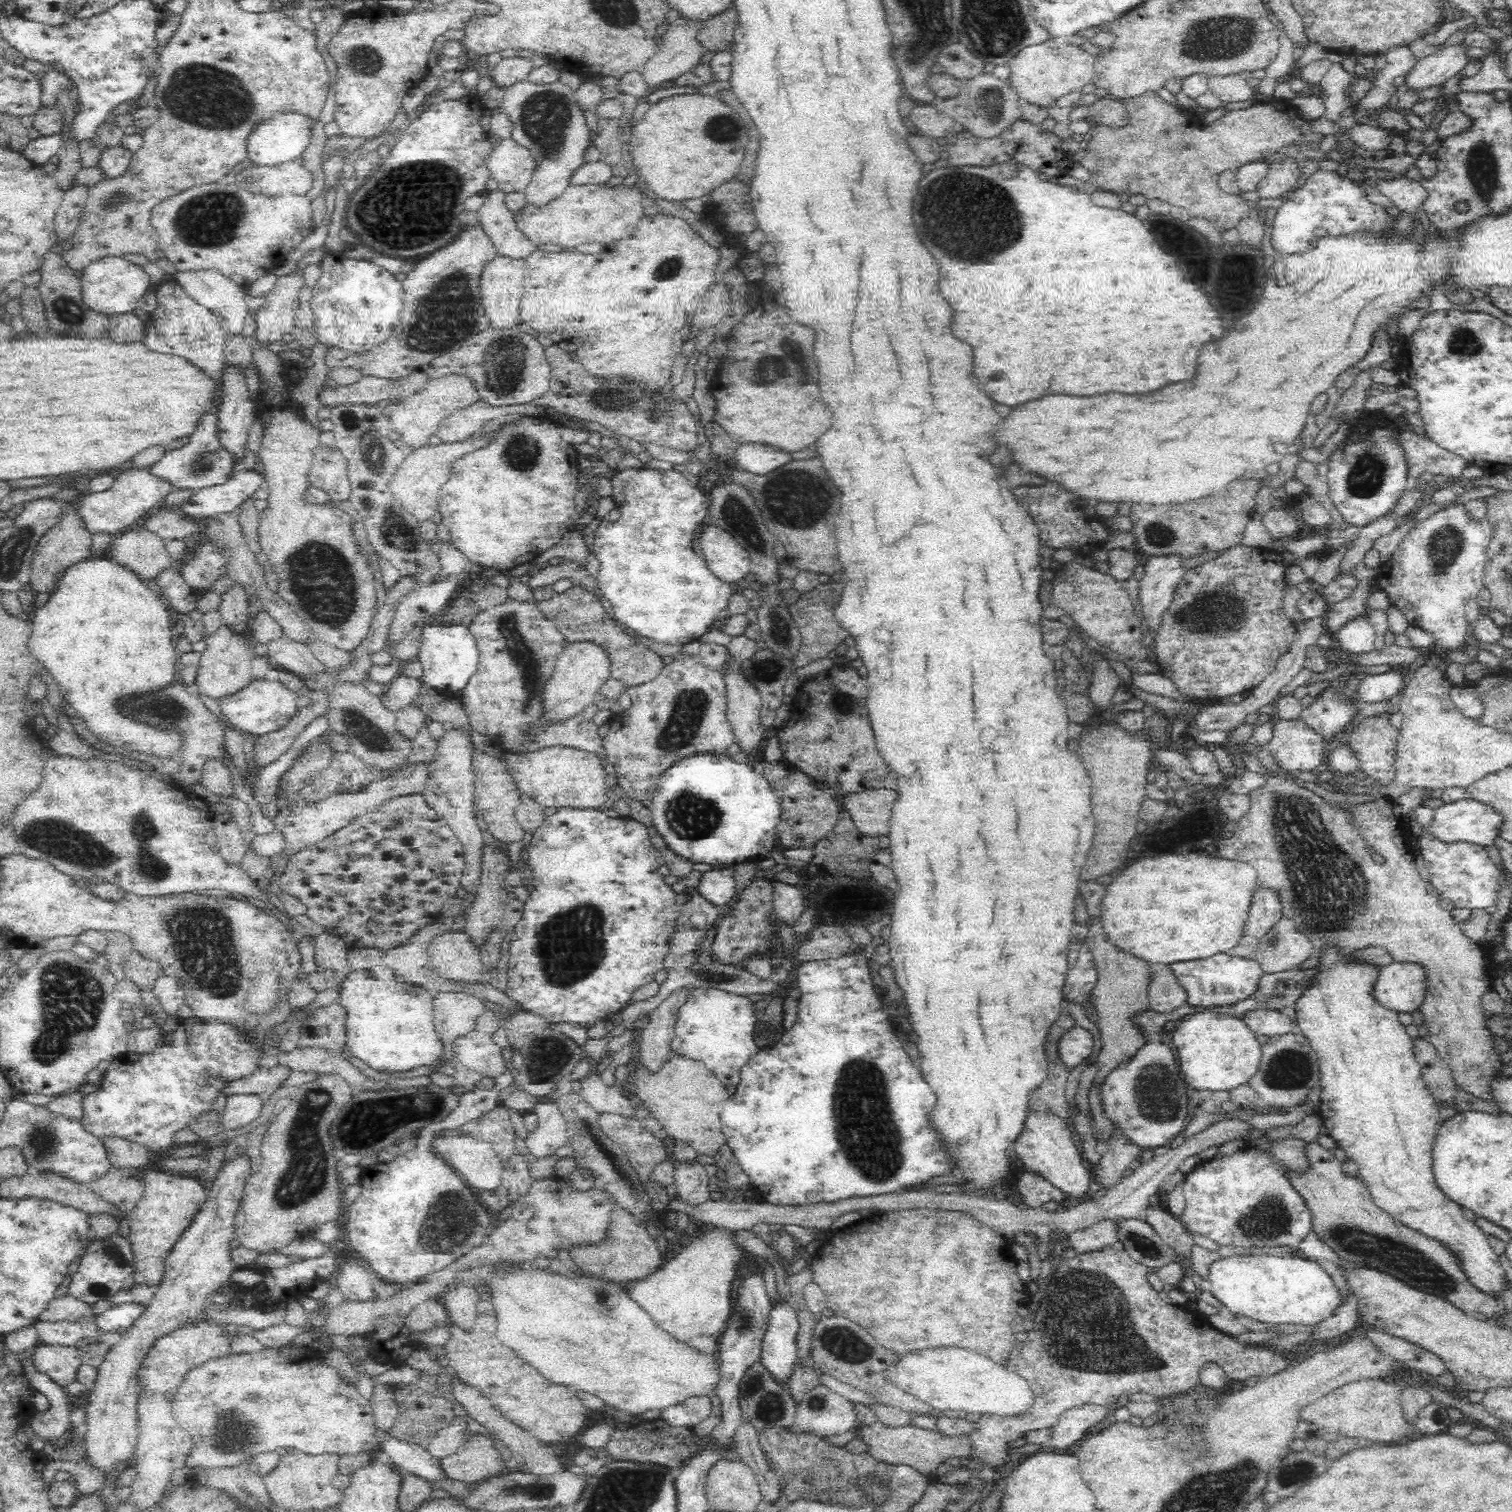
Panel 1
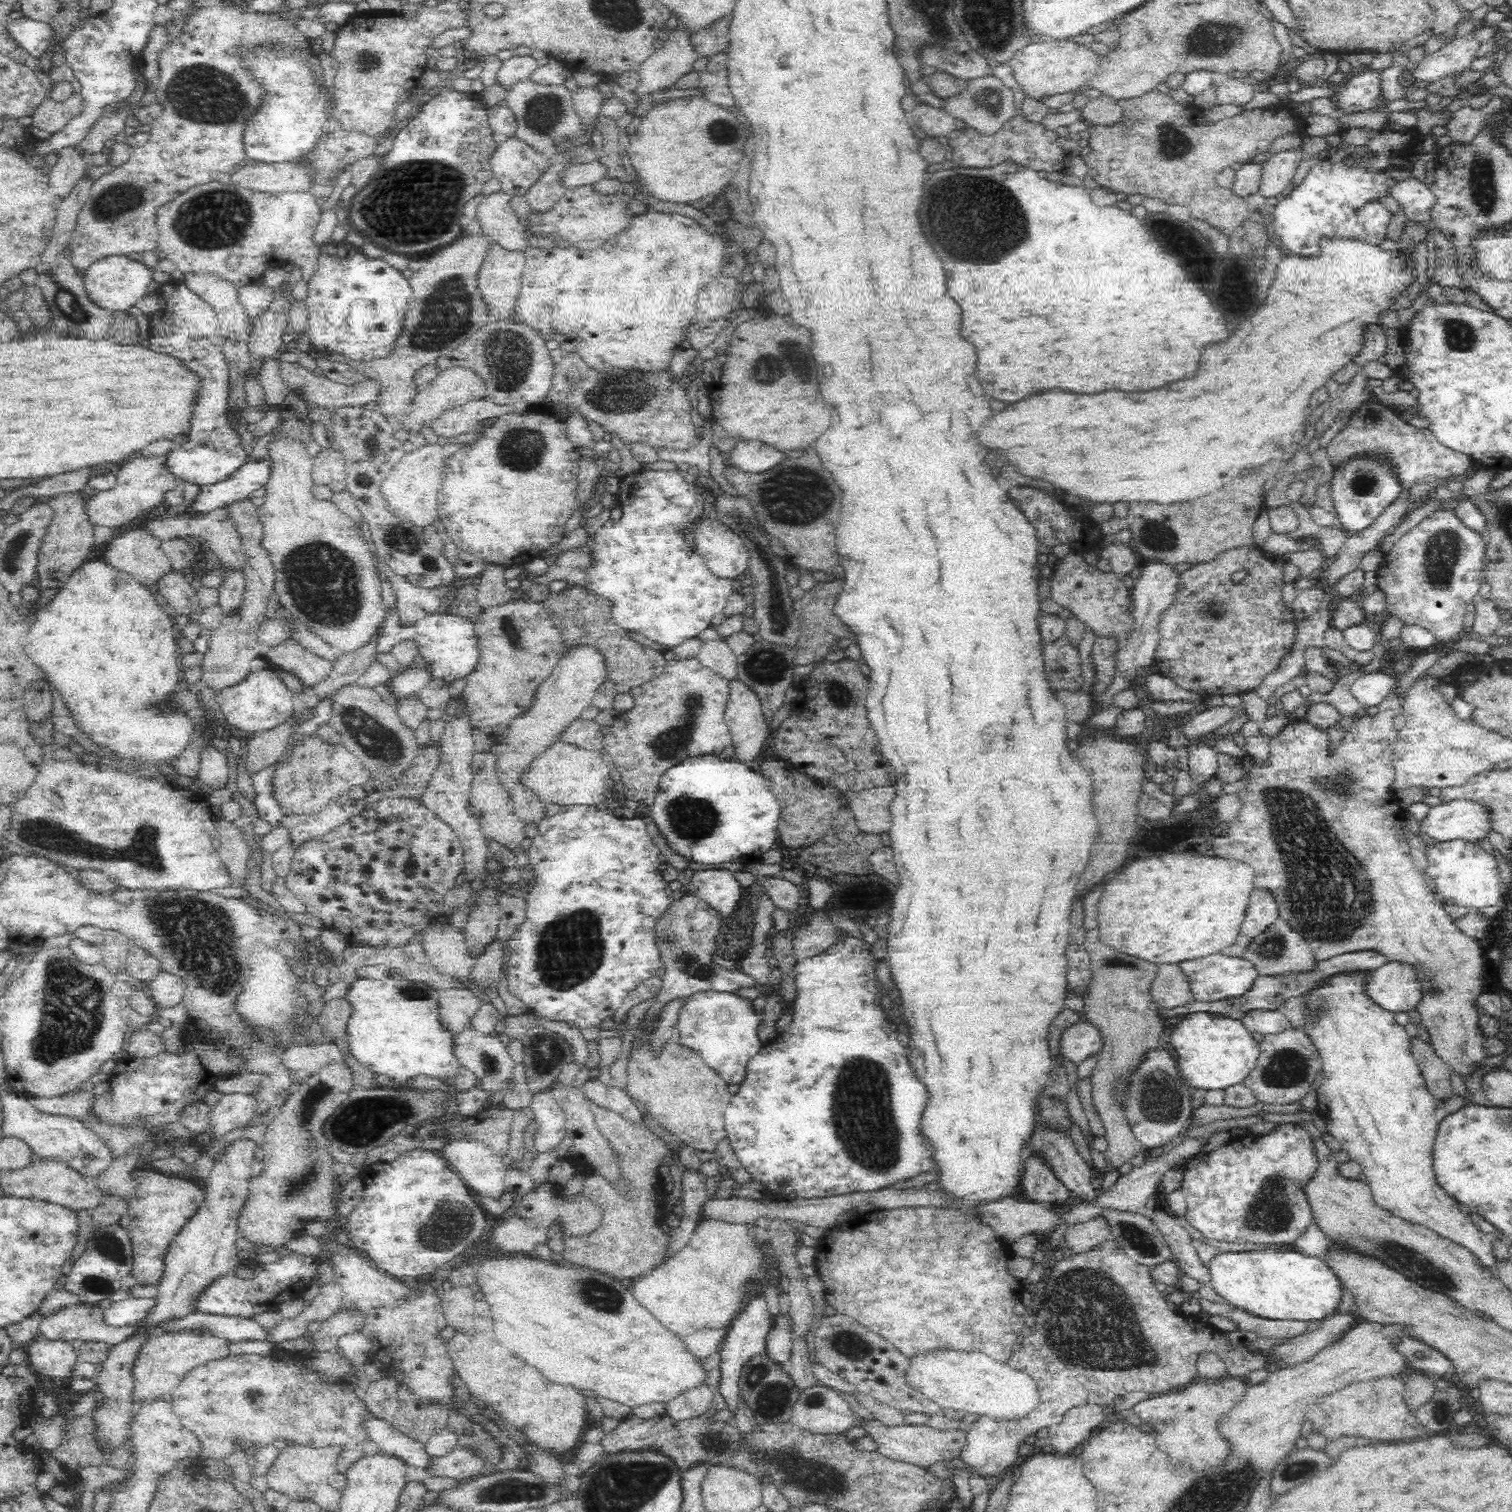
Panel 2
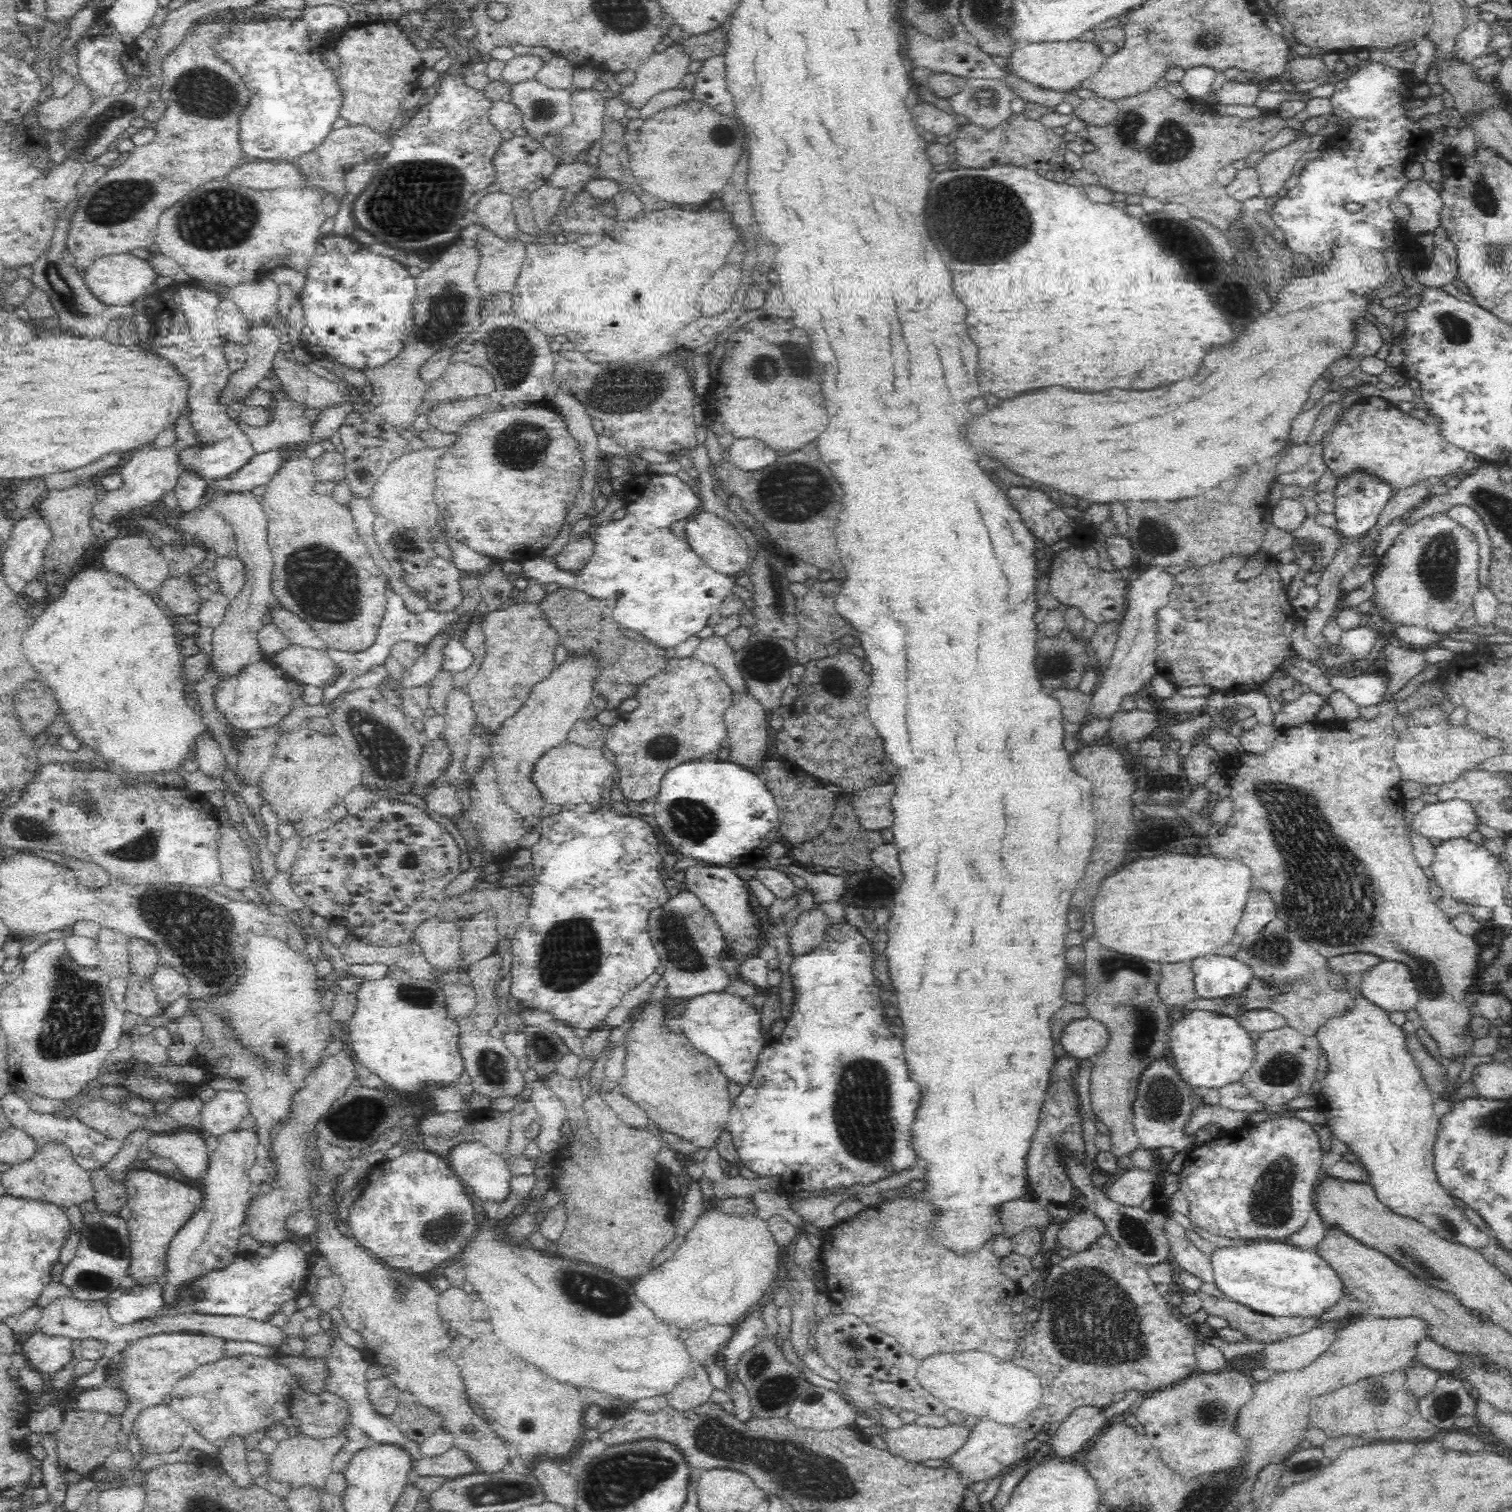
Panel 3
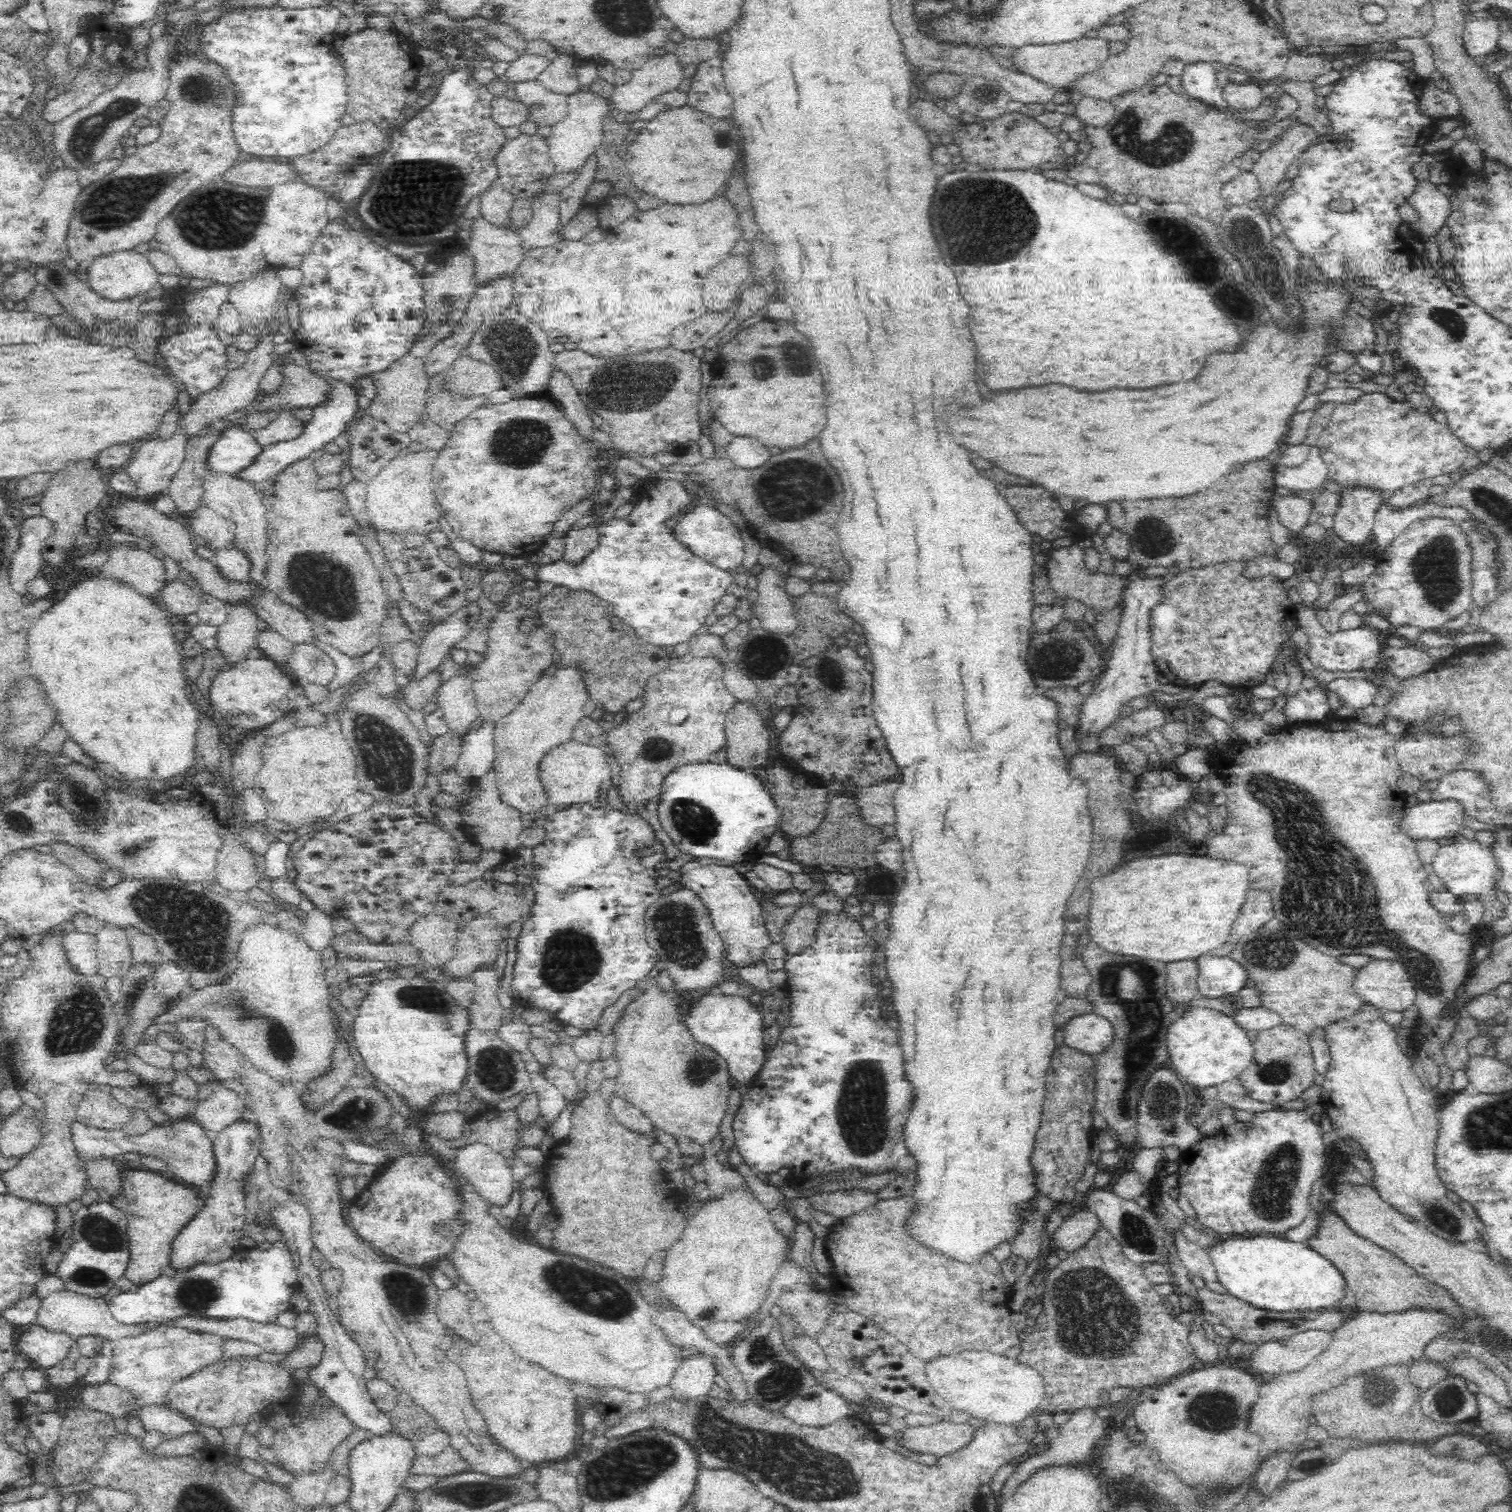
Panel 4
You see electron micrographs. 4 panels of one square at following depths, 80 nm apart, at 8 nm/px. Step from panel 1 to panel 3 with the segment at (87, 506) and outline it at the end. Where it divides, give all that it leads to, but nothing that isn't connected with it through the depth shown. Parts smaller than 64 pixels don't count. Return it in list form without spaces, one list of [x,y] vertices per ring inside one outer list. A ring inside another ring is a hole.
[[[150,443],[150,446],[140,446],[126,465],[120,468],[123,488],[105,492],[103,498],[94,504],[92,516],[102,522],[110,523],[118,518],[124,518],[134,509],[156,508],[164,496],[176,486],[176,479],[182,469],[180,468],[181,450],[182,446],[175,443],[164,448],[156,448],[154,443]]]

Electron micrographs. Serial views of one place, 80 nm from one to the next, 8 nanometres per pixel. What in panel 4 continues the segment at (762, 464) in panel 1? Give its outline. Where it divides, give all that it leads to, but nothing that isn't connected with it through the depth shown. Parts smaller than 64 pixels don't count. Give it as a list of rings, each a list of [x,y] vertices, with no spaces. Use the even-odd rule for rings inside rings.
[[[734,436],[725,449],[727,457],[740,468],[756,468],[770,458],[766,448],[752,436]]]

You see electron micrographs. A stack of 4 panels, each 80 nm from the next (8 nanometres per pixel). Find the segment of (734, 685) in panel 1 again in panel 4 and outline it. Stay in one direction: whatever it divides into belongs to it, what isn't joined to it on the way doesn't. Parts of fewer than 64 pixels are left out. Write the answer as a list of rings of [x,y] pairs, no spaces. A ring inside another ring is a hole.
[[[740,702],[726,715],[728,764],[740,770],[764,766],[770,750],[770,732],[765,729],[764,719]]]

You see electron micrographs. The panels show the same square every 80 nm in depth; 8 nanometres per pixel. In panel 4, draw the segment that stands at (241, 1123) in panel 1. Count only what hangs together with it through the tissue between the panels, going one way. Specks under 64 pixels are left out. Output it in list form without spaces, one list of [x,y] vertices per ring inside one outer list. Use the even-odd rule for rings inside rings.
[[[220,1086],[205,1100],[195,1104],[194,1116],[204,1130],[219,1131],[242,1118],[245,1102],[232,1090]]]

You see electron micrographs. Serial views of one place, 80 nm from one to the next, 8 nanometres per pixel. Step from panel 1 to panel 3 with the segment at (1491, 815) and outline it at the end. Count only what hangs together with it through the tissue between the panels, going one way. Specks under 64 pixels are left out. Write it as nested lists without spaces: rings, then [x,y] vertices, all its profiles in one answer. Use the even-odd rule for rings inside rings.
[[[1460,799],[1426,804],[1414,813],[1410,830],[1424,838],[1448,841],[1467,838],[1478,830],[1478,818],[1473,808]]]

